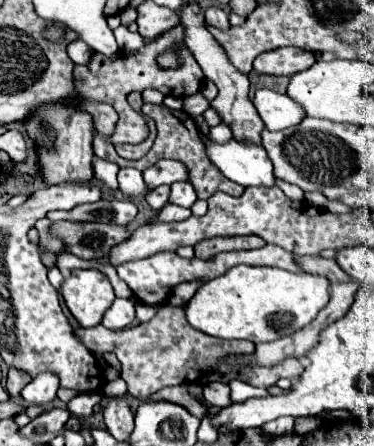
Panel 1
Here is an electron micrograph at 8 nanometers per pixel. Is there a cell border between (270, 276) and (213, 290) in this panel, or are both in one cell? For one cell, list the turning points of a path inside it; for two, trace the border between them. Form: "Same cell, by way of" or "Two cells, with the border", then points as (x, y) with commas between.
Same cell, by way of (246, 290), (224, 286)

